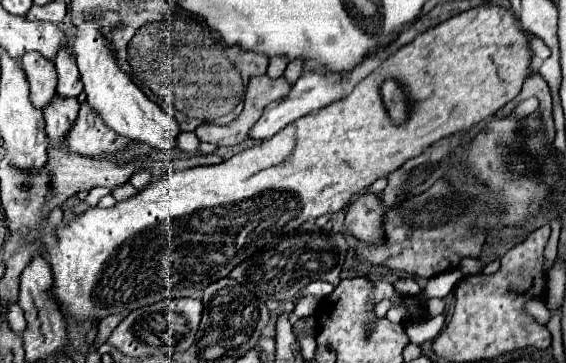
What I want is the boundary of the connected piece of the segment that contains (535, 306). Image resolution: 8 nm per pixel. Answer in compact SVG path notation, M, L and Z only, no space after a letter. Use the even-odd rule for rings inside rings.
M531 300L531 302L527 302L525 310L527 310L527 314L531 314L539 324L547 324L549 312L547 312L547 308L545 308L545 304L543 304L541 300Z

